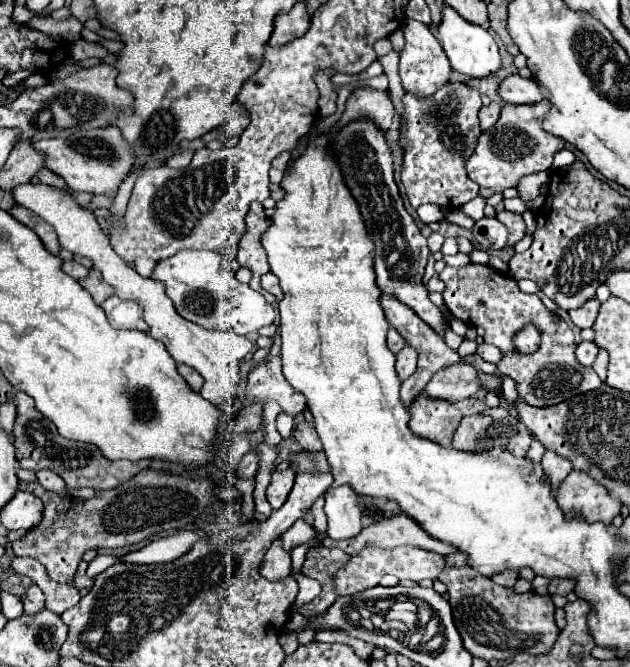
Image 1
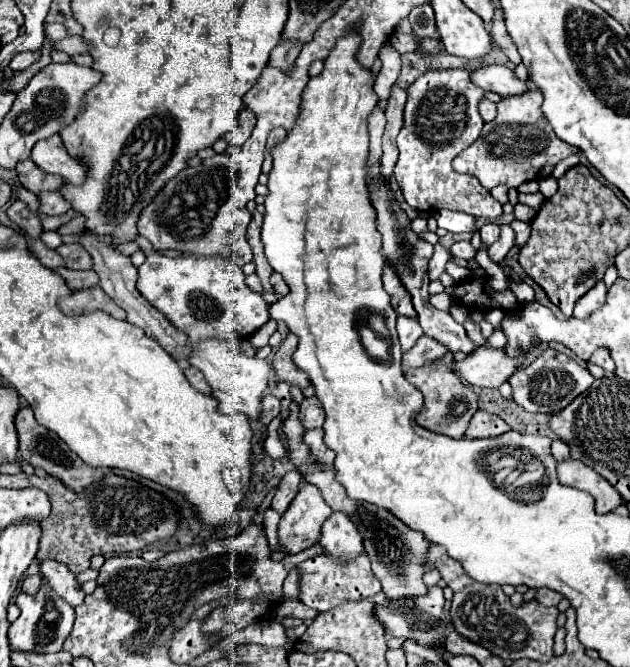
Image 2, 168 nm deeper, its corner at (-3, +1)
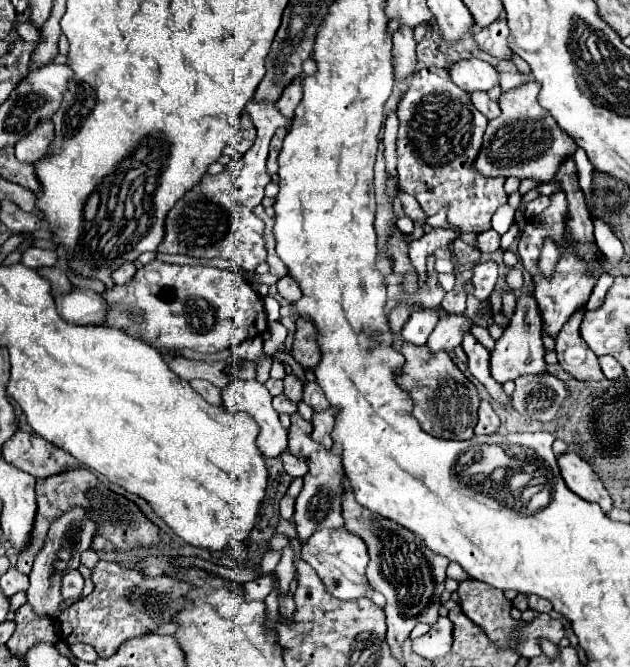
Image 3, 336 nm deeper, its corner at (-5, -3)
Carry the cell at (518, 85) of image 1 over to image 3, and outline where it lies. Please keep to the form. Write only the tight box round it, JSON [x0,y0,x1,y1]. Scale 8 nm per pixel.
[447,58,499,92]

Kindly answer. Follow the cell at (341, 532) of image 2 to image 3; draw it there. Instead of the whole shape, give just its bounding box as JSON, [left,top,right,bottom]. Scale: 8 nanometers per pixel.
[301,528,371,602]

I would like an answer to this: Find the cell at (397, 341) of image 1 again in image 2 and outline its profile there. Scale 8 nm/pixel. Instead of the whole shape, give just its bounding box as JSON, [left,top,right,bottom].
[397,316,423,352]

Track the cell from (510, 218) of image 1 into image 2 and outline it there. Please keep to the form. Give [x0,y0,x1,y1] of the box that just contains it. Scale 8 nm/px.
[487,224,515,264]

